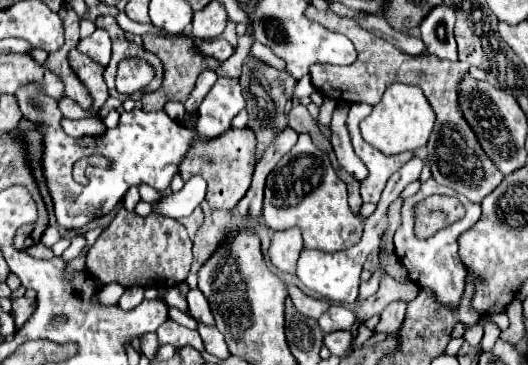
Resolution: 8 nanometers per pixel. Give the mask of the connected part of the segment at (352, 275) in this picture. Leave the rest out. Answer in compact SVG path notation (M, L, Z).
M411 158L403 168L399 168L387 182L385 190L383 190L383 196L377 204L377 210L365 218L365 226L363 226L363 240L359 244L355 244L353 248L349 250L341 250L341 252L333 252L333 254L327 254L327 252L321 252L321 250L303 250L301 256L299 256L299 262L297 262L297 276L299 280L313 292L317 292L319 296L335 302L335 304L353 304L355 298L357 298L357 290L359 290L359 276L361 276L361 270L363 270L363 264L367 260L367 256L373 252L373 250L379 250L381 246L381 238L387 230L387 210L391 206L393 200L399 198L399 194L403 192L403 188L411 182L415 182L421 174L421 168L423 168L423 162L421 158Z

